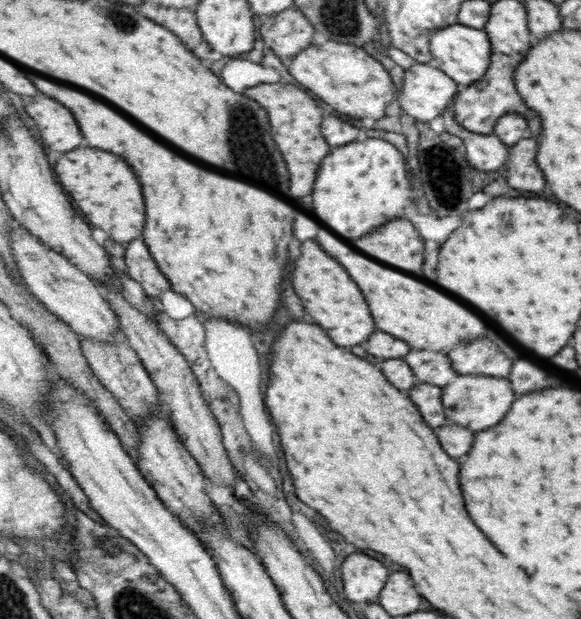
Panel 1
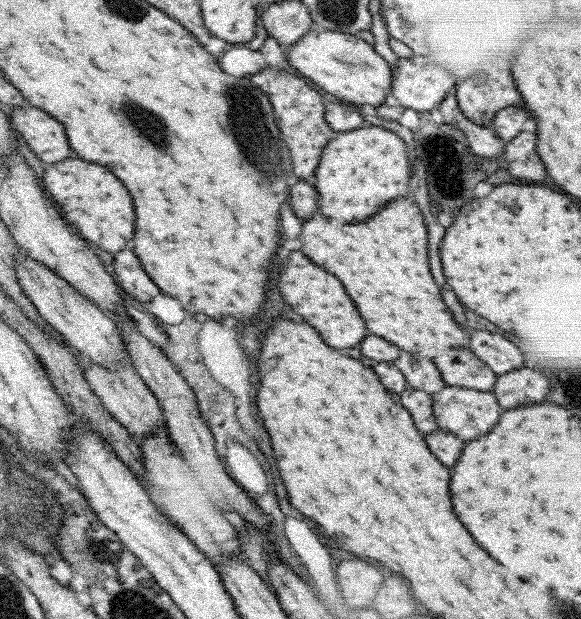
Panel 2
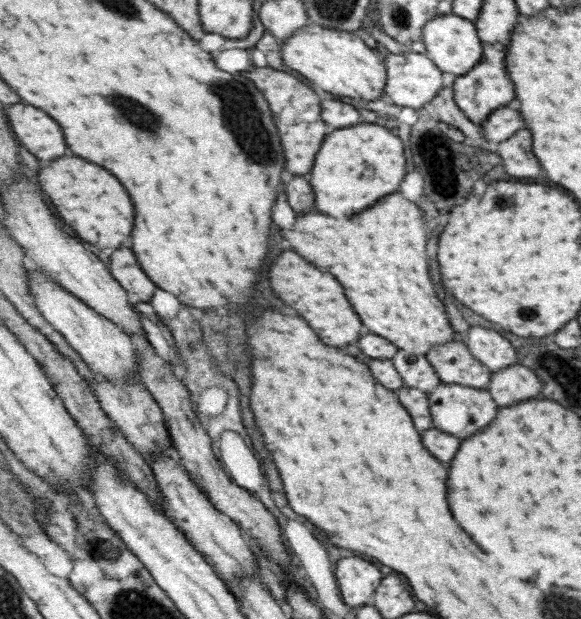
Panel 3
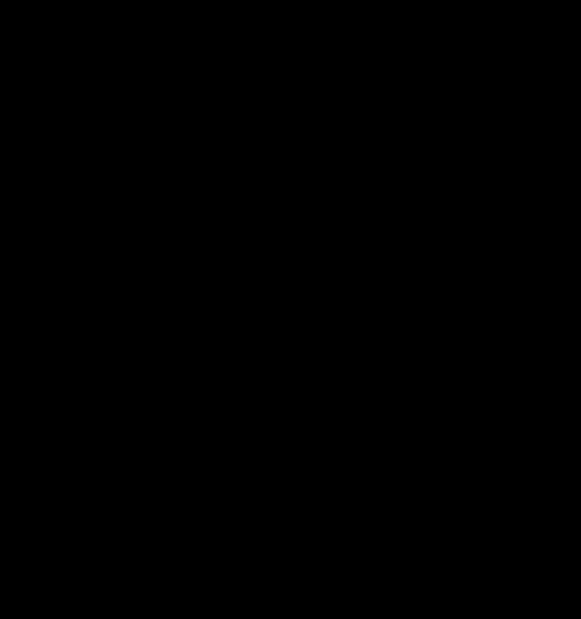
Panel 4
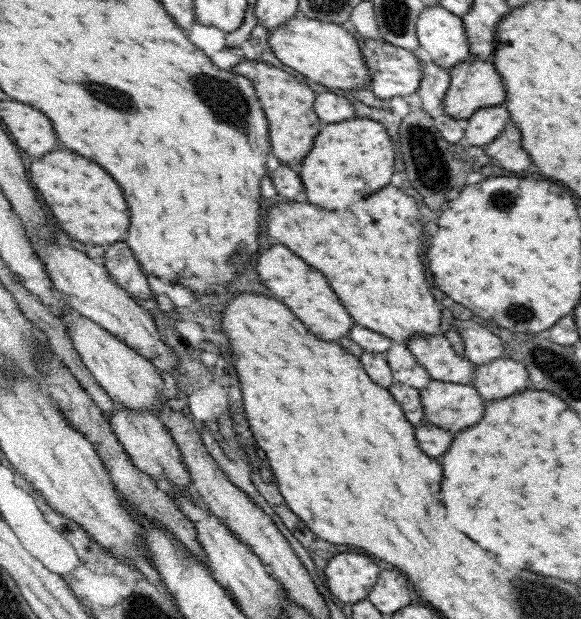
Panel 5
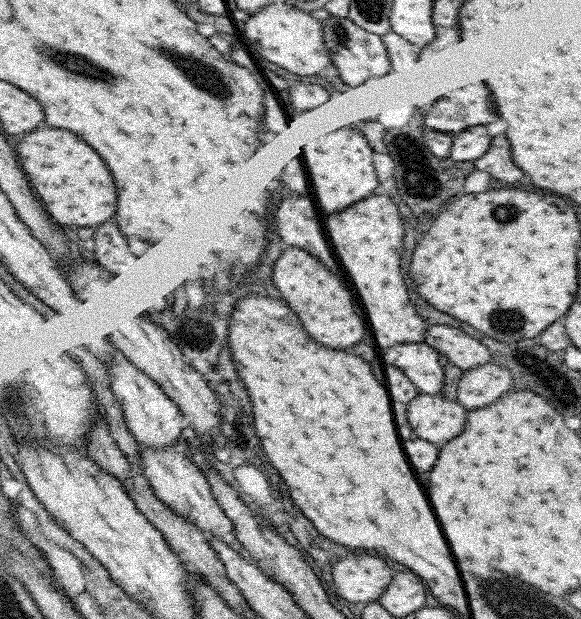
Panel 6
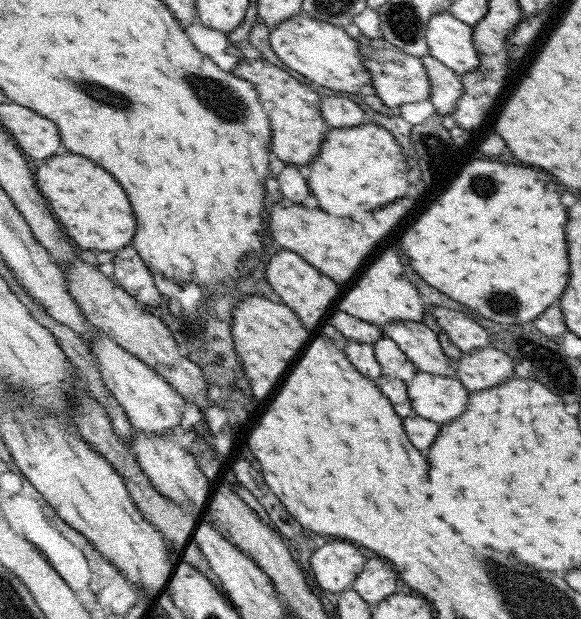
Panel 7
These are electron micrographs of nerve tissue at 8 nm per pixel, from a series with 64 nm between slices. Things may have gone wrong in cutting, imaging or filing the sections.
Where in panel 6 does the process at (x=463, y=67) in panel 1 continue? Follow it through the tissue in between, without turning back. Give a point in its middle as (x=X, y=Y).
(x=413, y=13)

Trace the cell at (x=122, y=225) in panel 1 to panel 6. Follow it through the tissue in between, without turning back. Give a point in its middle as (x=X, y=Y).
(x=76, y=185)

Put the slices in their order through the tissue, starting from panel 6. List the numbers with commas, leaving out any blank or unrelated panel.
6, 7, 5, 3, 2, 1

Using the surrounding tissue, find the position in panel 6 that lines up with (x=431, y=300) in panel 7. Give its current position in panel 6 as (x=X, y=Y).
(x=439, y=324)

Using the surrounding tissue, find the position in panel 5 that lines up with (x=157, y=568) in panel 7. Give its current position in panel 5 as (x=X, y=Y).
(x=146, y=561)

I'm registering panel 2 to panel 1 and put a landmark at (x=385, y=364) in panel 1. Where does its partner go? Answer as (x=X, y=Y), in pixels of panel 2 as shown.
(x=382, y=369)

